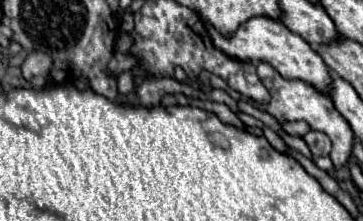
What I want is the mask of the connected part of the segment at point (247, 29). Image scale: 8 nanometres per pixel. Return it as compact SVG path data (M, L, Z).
M254 17L244 25L240 25L240 29L230 39L222 39L222 41L224 43L220 45L220 49L230 57L250 61L250 63L258 63L258 61L270 63L284 79L306 81L320 93L330 91L330 85L332 85L330 67L300 35L292 33L282 21L274 21L268 17Z

